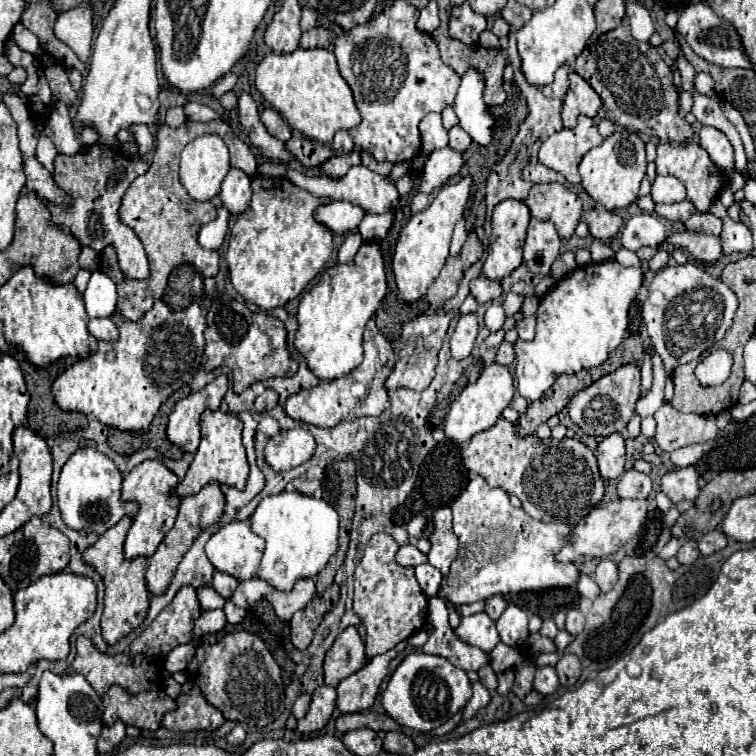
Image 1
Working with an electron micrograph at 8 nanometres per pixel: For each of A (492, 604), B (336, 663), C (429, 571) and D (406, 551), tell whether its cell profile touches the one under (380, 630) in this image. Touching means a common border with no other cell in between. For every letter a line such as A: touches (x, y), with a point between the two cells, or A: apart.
A: apart
B: touches (364, 648)
C: touches (419, 584)
D: touches (399, 562)

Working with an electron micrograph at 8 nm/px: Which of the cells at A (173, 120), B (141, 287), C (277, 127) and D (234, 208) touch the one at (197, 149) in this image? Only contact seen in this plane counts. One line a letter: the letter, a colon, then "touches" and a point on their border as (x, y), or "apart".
A: apart
B: touches (180, 157)
C: apart
D: touches (223, 180)

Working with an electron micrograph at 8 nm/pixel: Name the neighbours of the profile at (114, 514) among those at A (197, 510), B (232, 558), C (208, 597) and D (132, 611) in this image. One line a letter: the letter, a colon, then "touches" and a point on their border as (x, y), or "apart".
A: apart
B: apart
C: apart
D: touches (116, 523)

